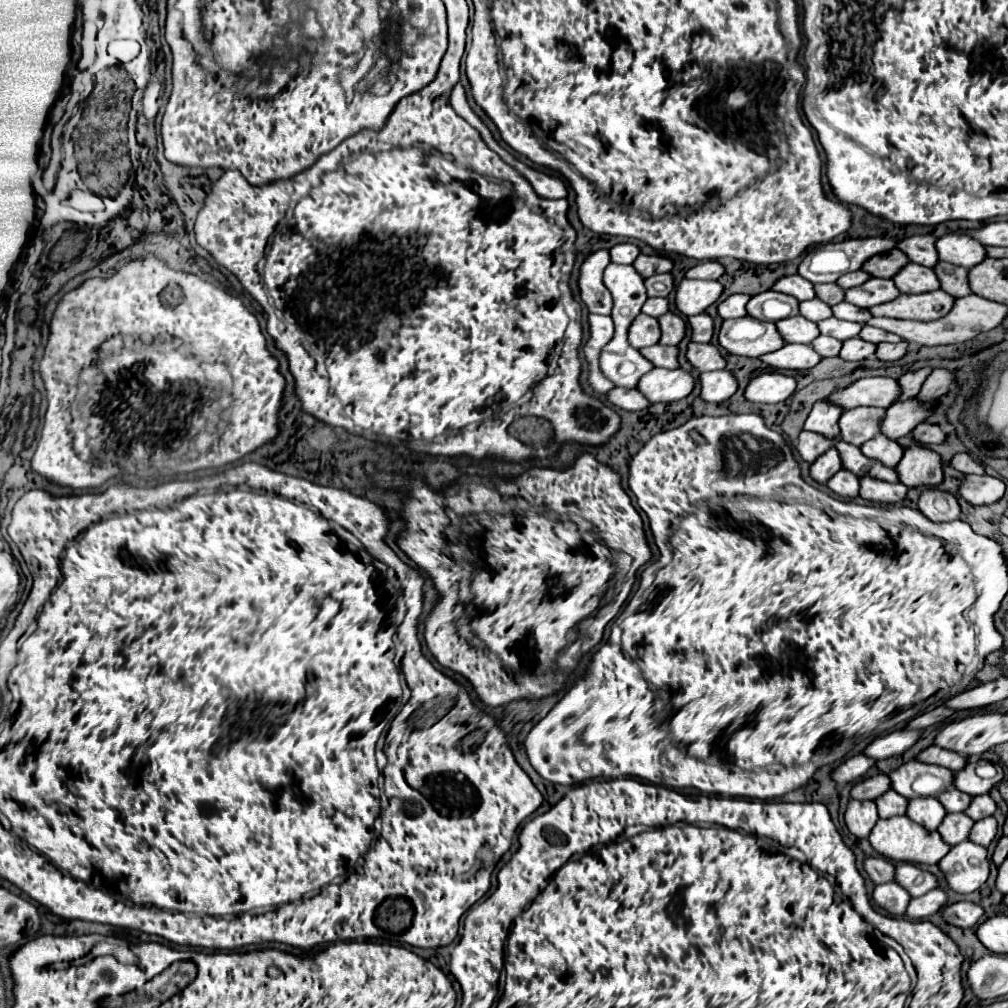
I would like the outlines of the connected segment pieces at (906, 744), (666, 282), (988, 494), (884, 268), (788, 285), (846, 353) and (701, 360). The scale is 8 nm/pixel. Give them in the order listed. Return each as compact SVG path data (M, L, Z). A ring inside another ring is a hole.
M894 730L890 734L884 734L880 738L876 738L866 750L864 754L876 760L882 758L894 758L894 756L902 756L904 752L908 752L916 740L922 738L922 730Z
M656 274L656 276L646 278L646 290L648 290L648 296L666 298L674 290L672 274Z
M970 474L960 484L960 494L974 506L978 504L992 504L998 502L1000 496L1004 496L1004 482L990 474Z
M892 250L888 254L870 258L862 266L862 270L866 270L874 278L894 278L906 264L908 264L908 256L902 250Z
M784 276L780 278L774 286L772 286L776 292L784 292L784 294L790 294L794 298L798 298L800 302L804 300L812 300L816 298L816 292L814 292L814 284L804 280L802 276Z
M850 338L850 340L844 340L842 350L840 350L840 358L860 362L860 360L866 360L868 356L872 356L874 352L876 352L876 344L870 344L862 338Z
M690 342L688 344L688 354L686 358L698 372L708 372L708 370L722 370L726 368L726 360L720 354L720 350L714 344L698 344Z

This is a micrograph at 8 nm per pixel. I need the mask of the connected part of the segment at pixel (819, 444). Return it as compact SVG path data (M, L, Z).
M802 430L796 448L798 448L800 456L802 456L806 462L812 464L820 454L824 454L824 452L830 450L830 448L834 448L838 442L840 442L840 438L824 440L824 436L818 436L818 434L814 434L814 432L806 432L806 430Z

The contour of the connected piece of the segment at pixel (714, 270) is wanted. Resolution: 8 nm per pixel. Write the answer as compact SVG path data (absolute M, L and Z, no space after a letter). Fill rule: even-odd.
M700 262L698 266L694 266L692 270L686 272L686 278L700 278L700 280L718 280L722 274L726 272L726 268L720 262Z

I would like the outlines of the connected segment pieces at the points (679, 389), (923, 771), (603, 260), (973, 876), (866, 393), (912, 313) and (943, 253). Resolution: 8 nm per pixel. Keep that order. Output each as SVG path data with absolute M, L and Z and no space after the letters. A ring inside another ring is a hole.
M654 368L642 376L638 390L652 402L678 402L694 390L694 376L682 368Z
M912 760L902 764L898 770L890 774L892 790L906 798L924 798L924 796L940 796L942 792L954 788L956 772L944 766L924 764L920 760Z
M598 250L590 254L580 268L580 298L592 314L610 314L612 296L602 282L602 272L610 264L610 252Z
M962 842L956 844L938 866L954 892L970 894L980 890L990 878L992 852L974 842Z
M860 378L840 394L832 394L830 400L834 404L840 404L844 410L856 406L890 408L898 402L900 394L902 388L898 388L898 382L894 378Z
M942 290L926 292L926 294L900 294L896 300L878 304L870 308L872 316L886 316L898 320L920 320L930 322L946 316L954 306L954 298Z
M946 234L938 238L936 248L940 260L946 260L956 266L964 266L968 270L974 268L974 264L980 264L982 260L988 258L982 242L972 240L972 236L968 234Z

